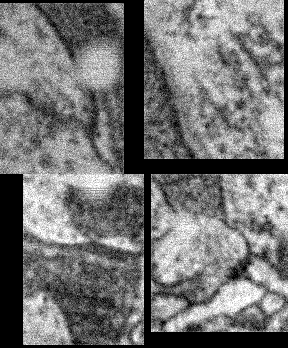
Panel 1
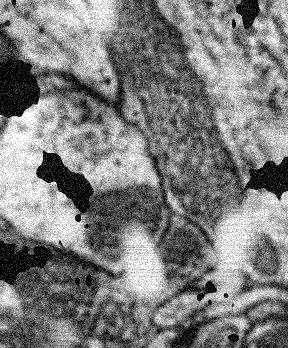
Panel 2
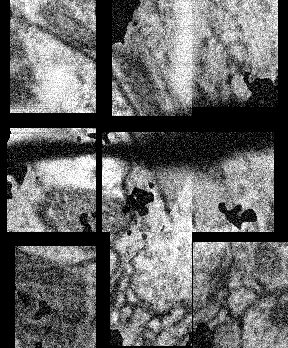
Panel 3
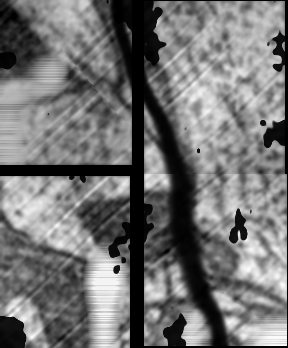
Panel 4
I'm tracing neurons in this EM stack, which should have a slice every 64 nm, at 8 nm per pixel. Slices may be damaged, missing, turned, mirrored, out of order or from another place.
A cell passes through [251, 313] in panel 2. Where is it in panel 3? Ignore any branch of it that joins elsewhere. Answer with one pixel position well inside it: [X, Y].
[238, 301]

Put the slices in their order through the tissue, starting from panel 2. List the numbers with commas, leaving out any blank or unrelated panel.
2, 4, 1, 3

